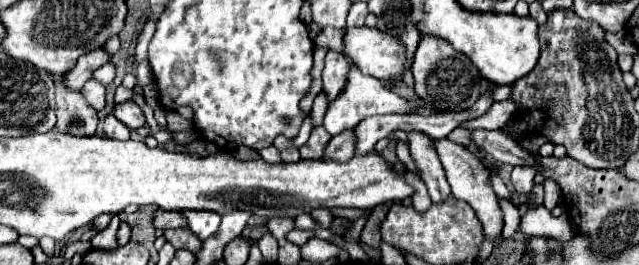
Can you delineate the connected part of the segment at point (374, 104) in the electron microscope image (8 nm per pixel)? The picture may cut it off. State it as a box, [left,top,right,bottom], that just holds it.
[324,62,418,136]

